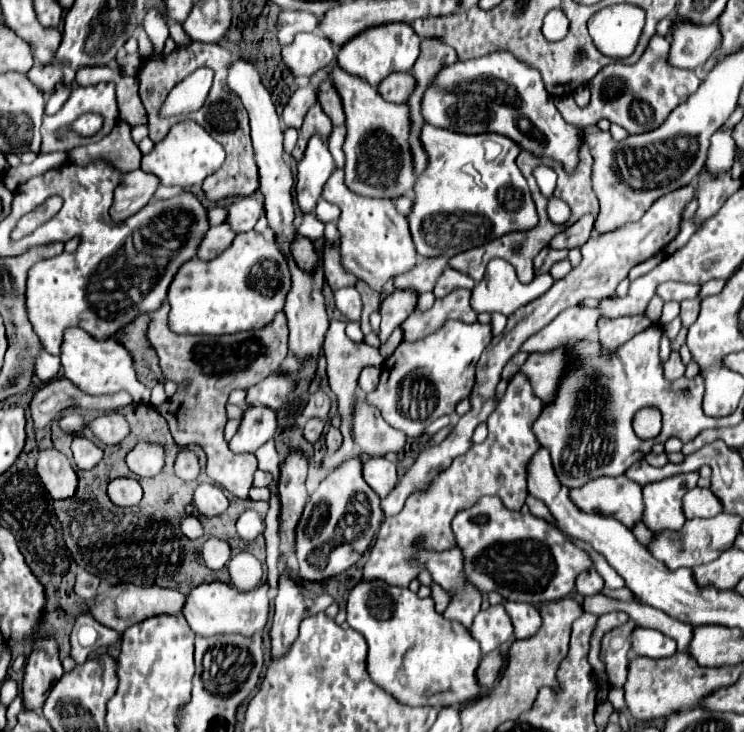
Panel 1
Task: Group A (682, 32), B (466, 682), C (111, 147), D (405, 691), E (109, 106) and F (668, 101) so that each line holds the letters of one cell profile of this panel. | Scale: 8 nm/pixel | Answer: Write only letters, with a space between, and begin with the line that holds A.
A
B D
C
E
F

